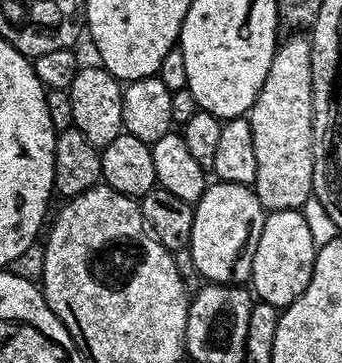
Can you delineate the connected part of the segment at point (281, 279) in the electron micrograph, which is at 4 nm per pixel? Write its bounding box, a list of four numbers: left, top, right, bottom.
[249,210,316,309]

